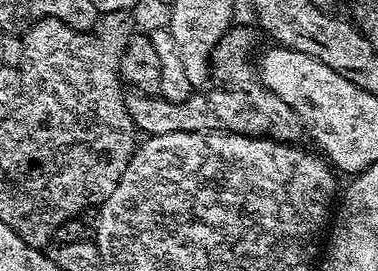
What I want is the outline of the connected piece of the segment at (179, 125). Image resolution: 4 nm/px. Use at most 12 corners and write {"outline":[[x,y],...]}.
{"outline":[[257,29],[216,43],[208,100],[129,95],[148,136],[237,132],[299,141],[300,119],[253,75]]}

